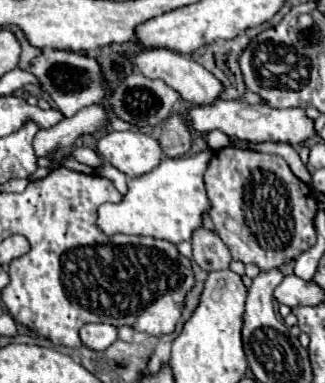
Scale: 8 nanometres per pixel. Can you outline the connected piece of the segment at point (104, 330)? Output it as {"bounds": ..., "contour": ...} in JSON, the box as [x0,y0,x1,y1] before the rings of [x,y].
{"bounds":[80,322,118,350],"contour":[[[104,322],[86,324],[80,330],[80,338],[92,350],[106,350],[118,338],[118,328],[112,324],[104,324]]]}

